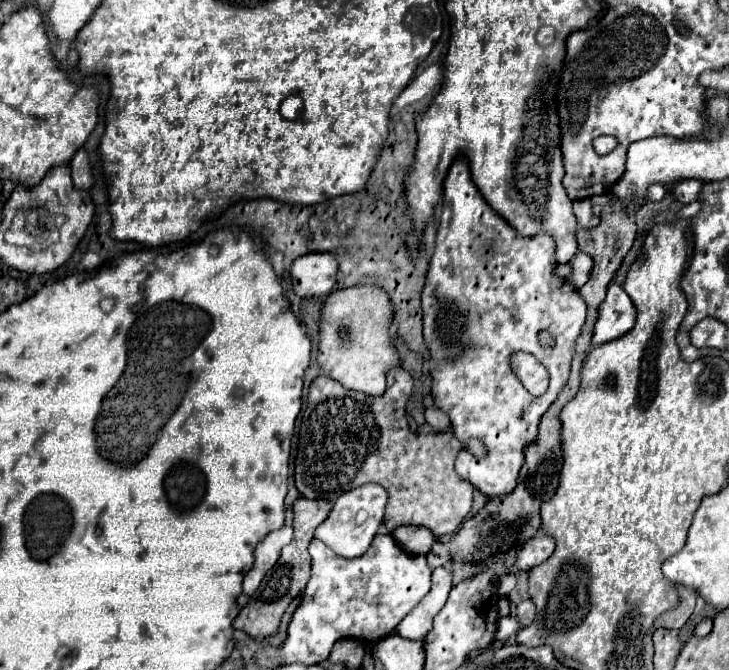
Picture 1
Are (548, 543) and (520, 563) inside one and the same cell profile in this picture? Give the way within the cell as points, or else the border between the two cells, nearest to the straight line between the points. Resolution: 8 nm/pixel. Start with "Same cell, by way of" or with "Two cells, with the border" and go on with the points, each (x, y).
Same cell, by way of (529, 548)

